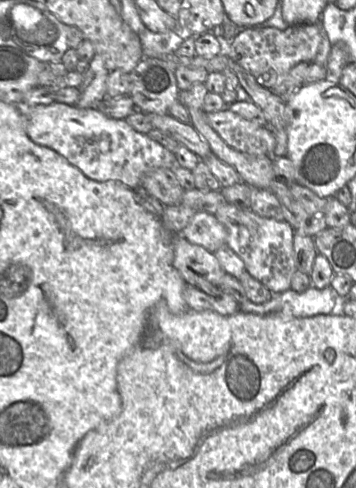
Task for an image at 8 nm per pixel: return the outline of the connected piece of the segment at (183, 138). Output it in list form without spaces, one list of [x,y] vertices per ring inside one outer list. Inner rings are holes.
[[[145,113],[154,129],[158,129],[175,139],[180,145],[195,153],[200,160],[208,157],[212,150],[191,123],[182,123],[170,114]]]

